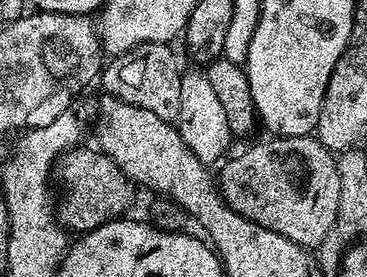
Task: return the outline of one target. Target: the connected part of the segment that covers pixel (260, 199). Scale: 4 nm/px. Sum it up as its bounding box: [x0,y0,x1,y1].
[217,135,341,247]

